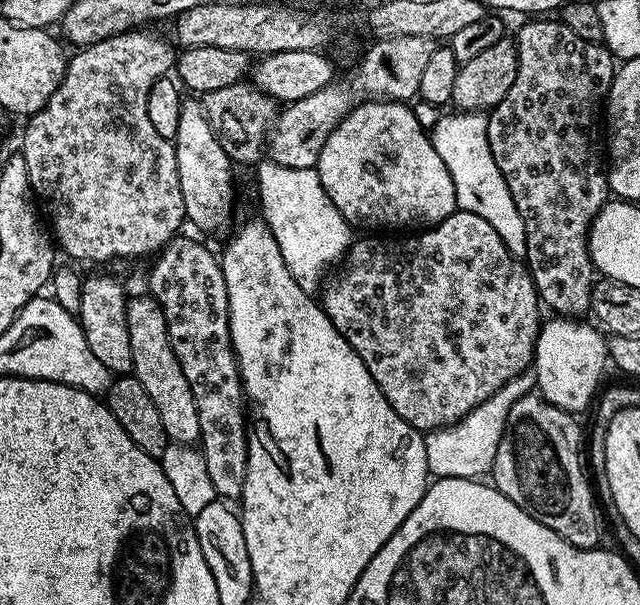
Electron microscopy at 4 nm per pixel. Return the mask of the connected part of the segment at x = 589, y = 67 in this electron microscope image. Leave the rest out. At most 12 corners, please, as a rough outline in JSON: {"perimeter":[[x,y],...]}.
{"perimeter":[[550,17],[516,34],[486,136],[558,317],[590,311],[616,59]]}

